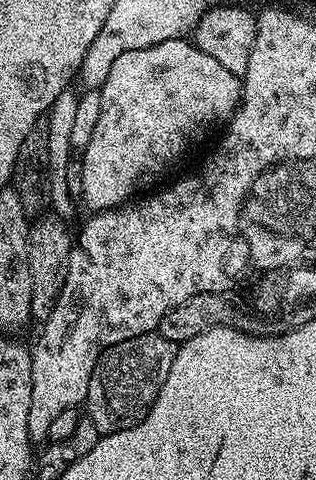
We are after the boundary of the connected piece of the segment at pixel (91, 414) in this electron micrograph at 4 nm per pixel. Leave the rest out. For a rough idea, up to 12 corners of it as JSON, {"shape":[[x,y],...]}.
{"shape":[[155,332],[99,356],[85,417],[99,435],[145,418],[175,343]]}

